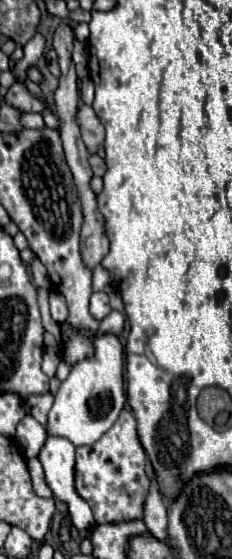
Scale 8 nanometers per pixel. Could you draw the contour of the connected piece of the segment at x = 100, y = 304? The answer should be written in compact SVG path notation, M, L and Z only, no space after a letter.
M103 291L91 293L91 315L95 319L103 319L103 317L109 315L109 311L111 311L111 307L109 307L109 295L103 293Z

